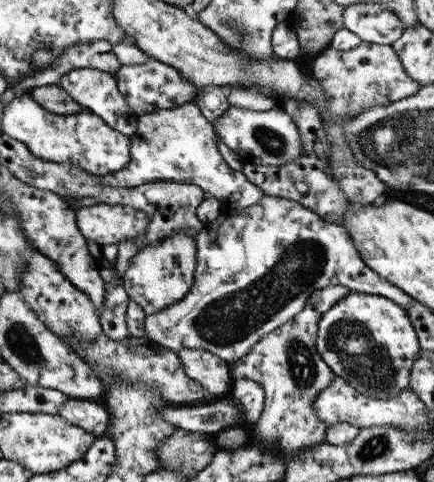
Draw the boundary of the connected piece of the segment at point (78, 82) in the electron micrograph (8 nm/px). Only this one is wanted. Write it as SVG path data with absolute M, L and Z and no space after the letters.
M95 68L74 69L61 76L57 84L85 110L99 114L105 123L116 128L117 131L131 137L137 130L140 114L135 113L135 110L131 109L125 98L120 95L114 74Z

